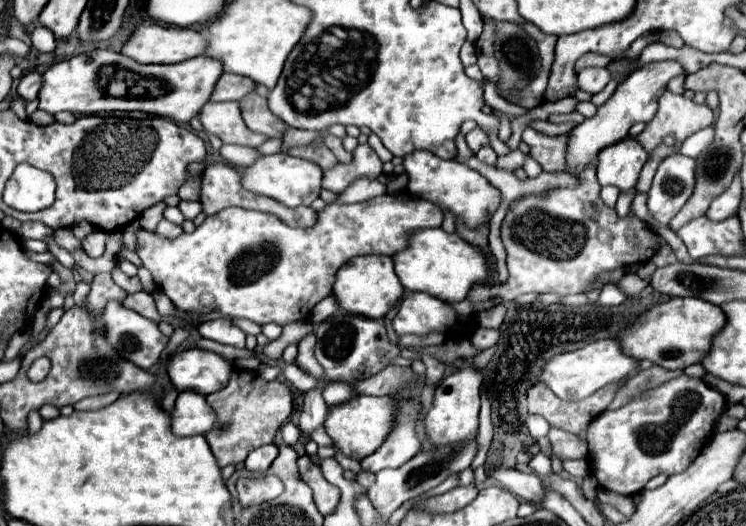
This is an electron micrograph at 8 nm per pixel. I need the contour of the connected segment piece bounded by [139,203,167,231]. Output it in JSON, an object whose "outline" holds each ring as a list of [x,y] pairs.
{"outline":[[[157,203],[157,205],[149,207],[149,211],[143,211],[141,217],[139,217],[141,227],[143,227],[143,229],[149,229],[149,231],[155,231],[157,223],[163,219],[163,209],[165,209],[165,207],[167,207],[165,203]]]}

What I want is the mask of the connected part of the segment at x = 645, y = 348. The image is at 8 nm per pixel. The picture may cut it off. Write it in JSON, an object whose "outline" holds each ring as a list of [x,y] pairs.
{"outline":[[[669,299],[653,305],[641,319],[635,319],[629,327],[617,333],[617,341],[623,343],[625,355],[633,359],[647,359],[665,369],[685,369],[699,363],[711,347],[711,337],[725,325],[725,315],[713,303],[701,299]]]}

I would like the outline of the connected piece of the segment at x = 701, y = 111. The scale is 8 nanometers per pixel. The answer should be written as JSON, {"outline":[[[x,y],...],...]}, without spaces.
{"outline":[[[665,91],[659,99],[657,115],[647,123],[647,127],[635,137],[647,153],[657,149],[665,137],[675,139],[675,153],[681,151],[683,141],[695,131],[713,125],[715,117],[707,105],[699,105],[685,95],[675,95]]]}

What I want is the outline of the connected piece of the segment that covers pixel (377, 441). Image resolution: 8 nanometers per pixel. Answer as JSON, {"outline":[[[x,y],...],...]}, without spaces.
{"outline":[[[357,395],[345,403],[329,407],[329,415],[325,419],[325,431],[333,439],[335,447],[341,449],[343,455],[361,461],[363,457],[371,455],[387,437],[393,423],[393,415],[395,415],[393,409],[395,409],[395,403],[391,397]]]}

